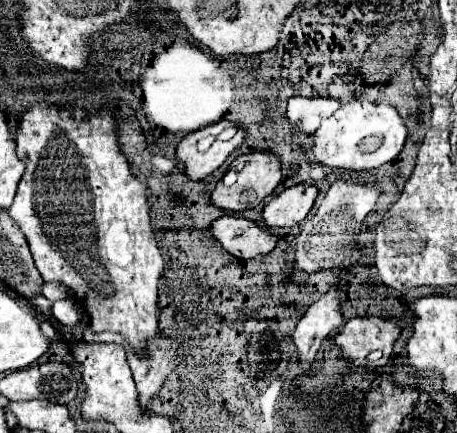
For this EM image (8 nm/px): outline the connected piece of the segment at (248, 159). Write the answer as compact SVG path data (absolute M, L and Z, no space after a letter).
M251 152L251 154L243 154L239 156L231 166L235 164L243 164L243 170L239 172L239 178L233 186L223 186L221 182L217 184L217 188L213 190L211 194L211 202L217 206L217 208L225 208L225 210L233 210L233 212L239 212L239 210L247 210L247 208L255 208L259 206L269 194L273 194L273 190L279 186L279 182L283 180L283 174L281 174L281 162L275 154L271 152Z

